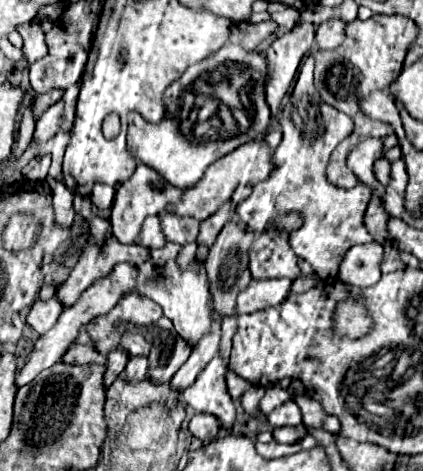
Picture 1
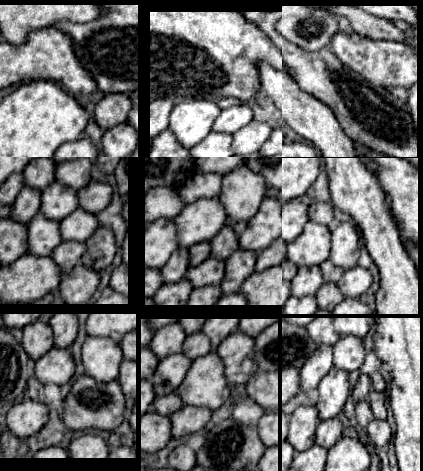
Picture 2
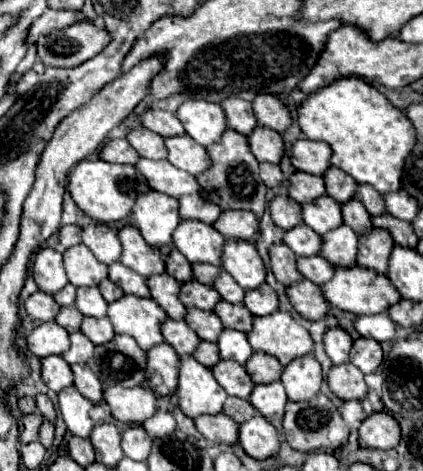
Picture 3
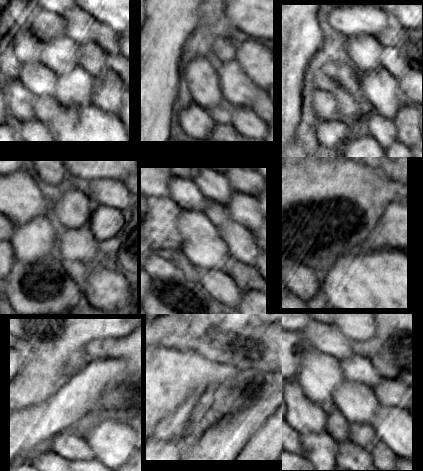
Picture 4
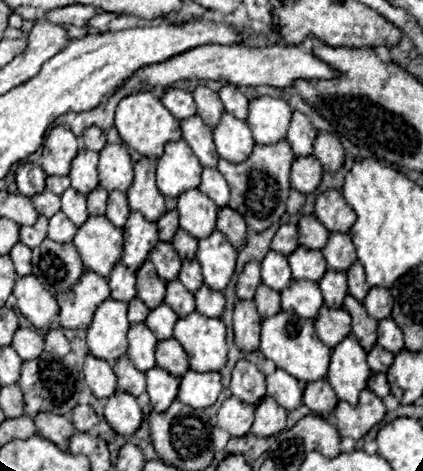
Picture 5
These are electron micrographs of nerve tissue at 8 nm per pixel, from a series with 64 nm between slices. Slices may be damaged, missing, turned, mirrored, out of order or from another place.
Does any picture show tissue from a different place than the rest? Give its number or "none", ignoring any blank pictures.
1

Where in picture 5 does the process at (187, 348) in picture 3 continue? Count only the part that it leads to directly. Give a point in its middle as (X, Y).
(122, 282)

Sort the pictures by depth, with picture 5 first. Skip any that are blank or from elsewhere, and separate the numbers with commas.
5, 4, 3, 2

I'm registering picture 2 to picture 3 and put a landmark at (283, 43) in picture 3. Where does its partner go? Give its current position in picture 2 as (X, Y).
(100, 40)

